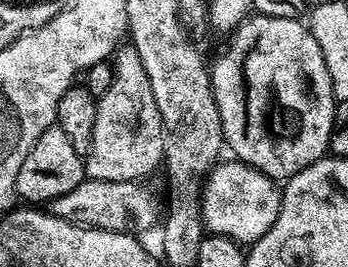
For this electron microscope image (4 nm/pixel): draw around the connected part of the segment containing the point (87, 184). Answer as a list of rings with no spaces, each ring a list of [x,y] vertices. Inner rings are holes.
[[[85,178],[76,189],[64,193],[64,197],[50,200],[48,210],[51,215],[60,217],[69,223],[81,227],[99,227],[101,231],[124,231],[139,233],[146,231],[154,222],[160,219],[158,207],[154,199],[142,188],[141,182],[135,181],[100,181],[99,179]]]

